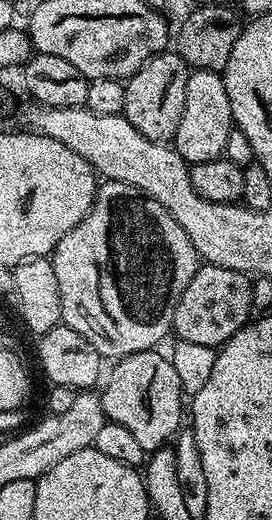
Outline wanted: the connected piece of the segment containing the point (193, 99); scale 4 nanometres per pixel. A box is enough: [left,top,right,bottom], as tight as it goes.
[171,68,235,166]

